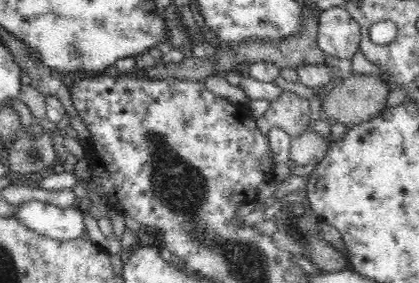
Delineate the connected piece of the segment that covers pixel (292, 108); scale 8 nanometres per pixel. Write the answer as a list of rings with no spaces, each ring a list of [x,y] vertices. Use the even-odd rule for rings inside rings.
[[[285,90],[278,100],[272,100],[268,110],[258,119],[257,127],[264,136],[274,126],[281,128],[291,137],[298,136],[304,131],[317,132],[323,138],[327,138],[330,144],[335,140],[330,134],[330,124],[328,120],[322,118],[310,124],[310,105],[308,99],[300,97],[296,93]]]

